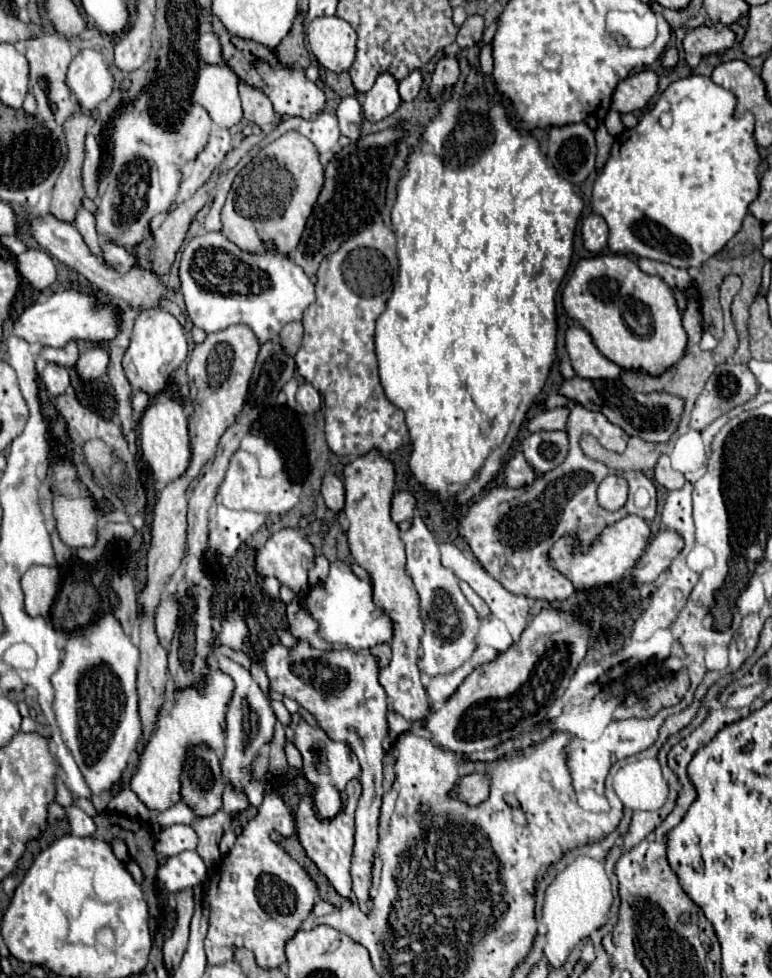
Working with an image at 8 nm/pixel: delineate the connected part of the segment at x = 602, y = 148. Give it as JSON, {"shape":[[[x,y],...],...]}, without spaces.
{"shape":[[[601,124],[595,131],[597,144],[596,169],[602,169],[607,161],[614,138],[610,136],[604,124]]]}

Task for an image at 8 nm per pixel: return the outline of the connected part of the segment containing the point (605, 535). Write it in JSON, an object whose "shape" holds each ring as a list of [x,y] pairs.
{"shape":[[[624,516],[612,526],[606,526],[588,546],[584,552],[576,548],[576,536],[562,536],[550,550],[550,566],[562,572],[578,592],[590,592],[598,590],[610,584],[618,584],[624,580],[624,576],[632,570],[640,554],[644,552],[650,538],[650,526],[640,516]]]}

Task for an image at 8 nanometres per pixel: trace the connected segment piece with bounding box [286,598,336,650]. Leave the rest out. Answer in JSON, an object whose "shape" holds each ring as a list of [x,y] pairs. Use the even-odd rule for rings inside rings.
{"shape":[[[298,598],[286,608],[286,614],[288,614],[288,622],[290,622],[290,632],[292,632],[298,640],[308,642],[308,644],[310,644],[312,648],[316,648],[316,650],[334,650],[334,648],[336,648],[334,644],[324,642],[324,640],[316,634],[318,624],[300,608]]]}

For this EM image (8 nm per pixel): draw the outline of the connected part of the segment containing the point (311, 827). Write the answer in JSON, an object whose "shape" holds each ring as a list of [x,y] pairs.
{"shape":[[[350,780],[346,786],[346,806],[336,814],[332,820],[320,820],[312,808],[310,796],[304,796],[300,800],[300,806],[296,810],[296,834],[300,844],[304,846],[308,858],[318,866],[318,870],[328,878],[328,882],[334,886],[334,890],[348,898],[352,892],[352,880],[350,880],[350,862],[352,862],[352,848],[354,848],[354,810],[360,798],[362,786],[358,780]]]}

